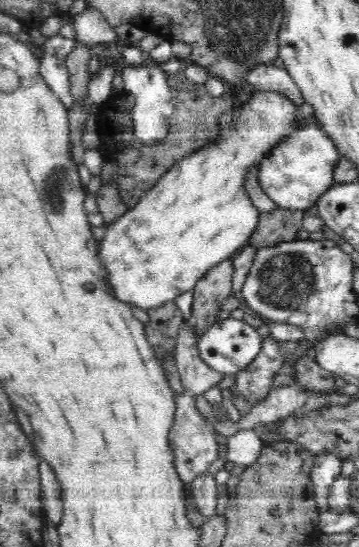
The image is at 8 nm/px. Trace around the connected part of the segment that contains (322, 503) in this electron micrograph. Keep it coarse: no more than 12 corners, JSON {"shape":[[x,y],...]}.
{"shape":[[332,453],[314,455],[313,492],[317,508],[329,508],[329,491],[342,461]]}

